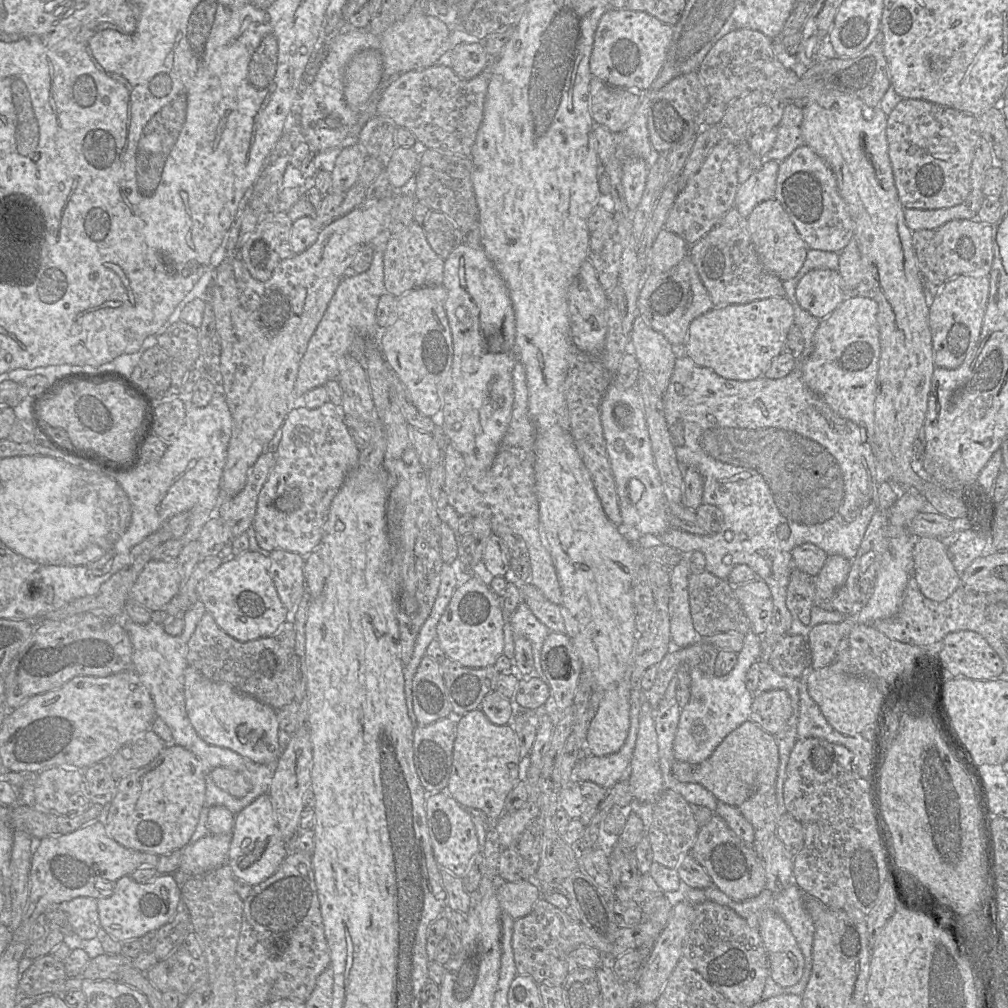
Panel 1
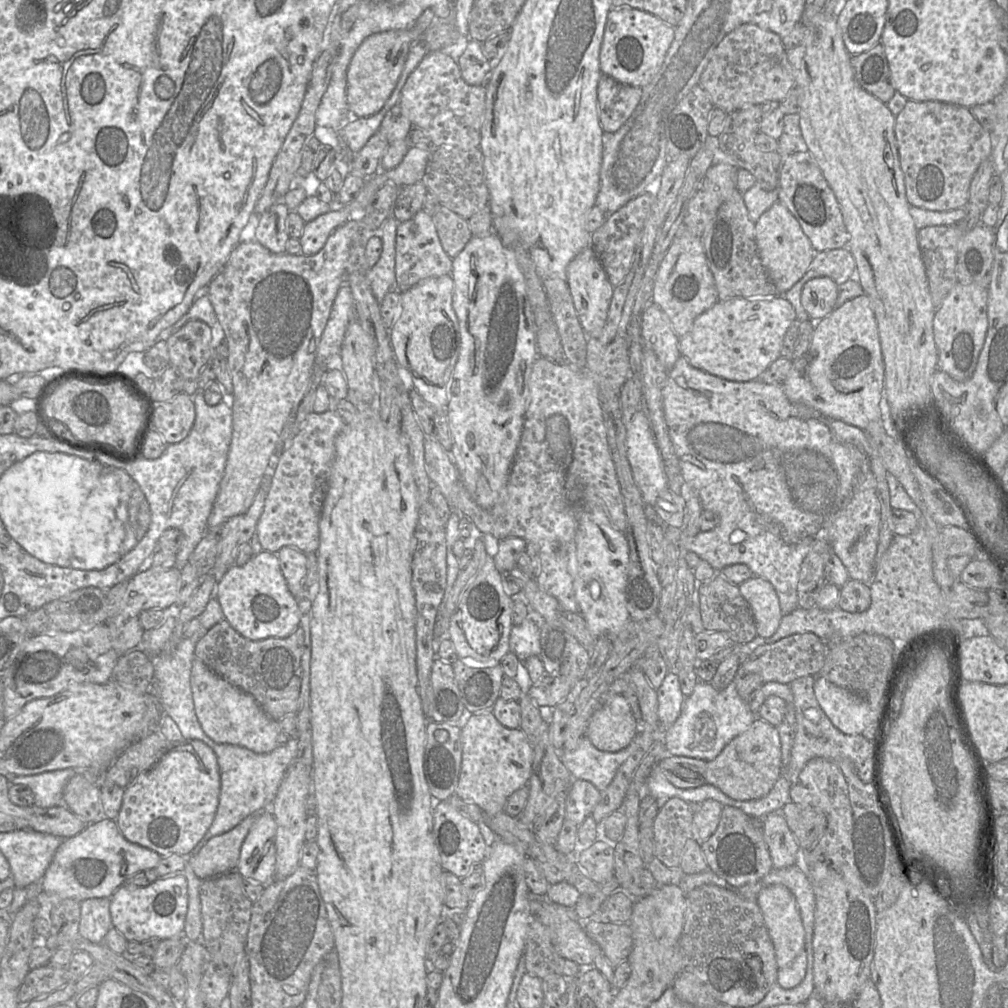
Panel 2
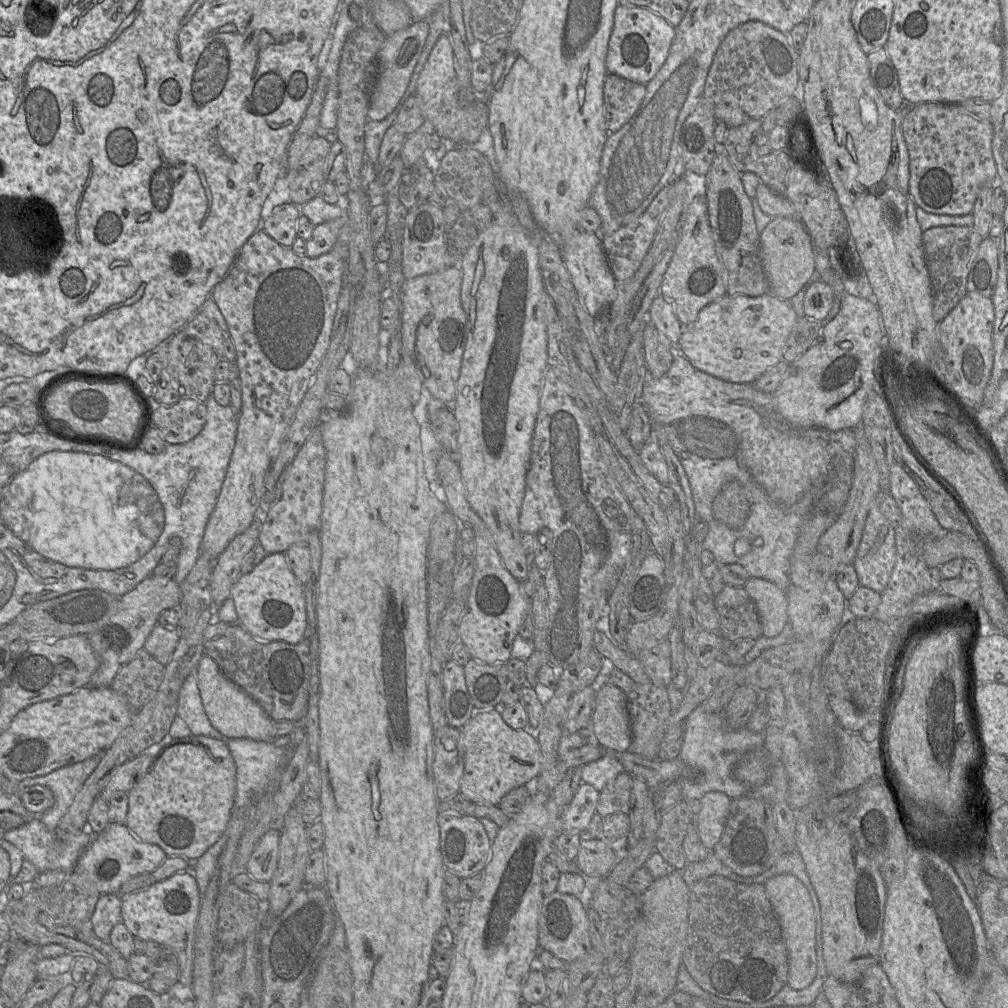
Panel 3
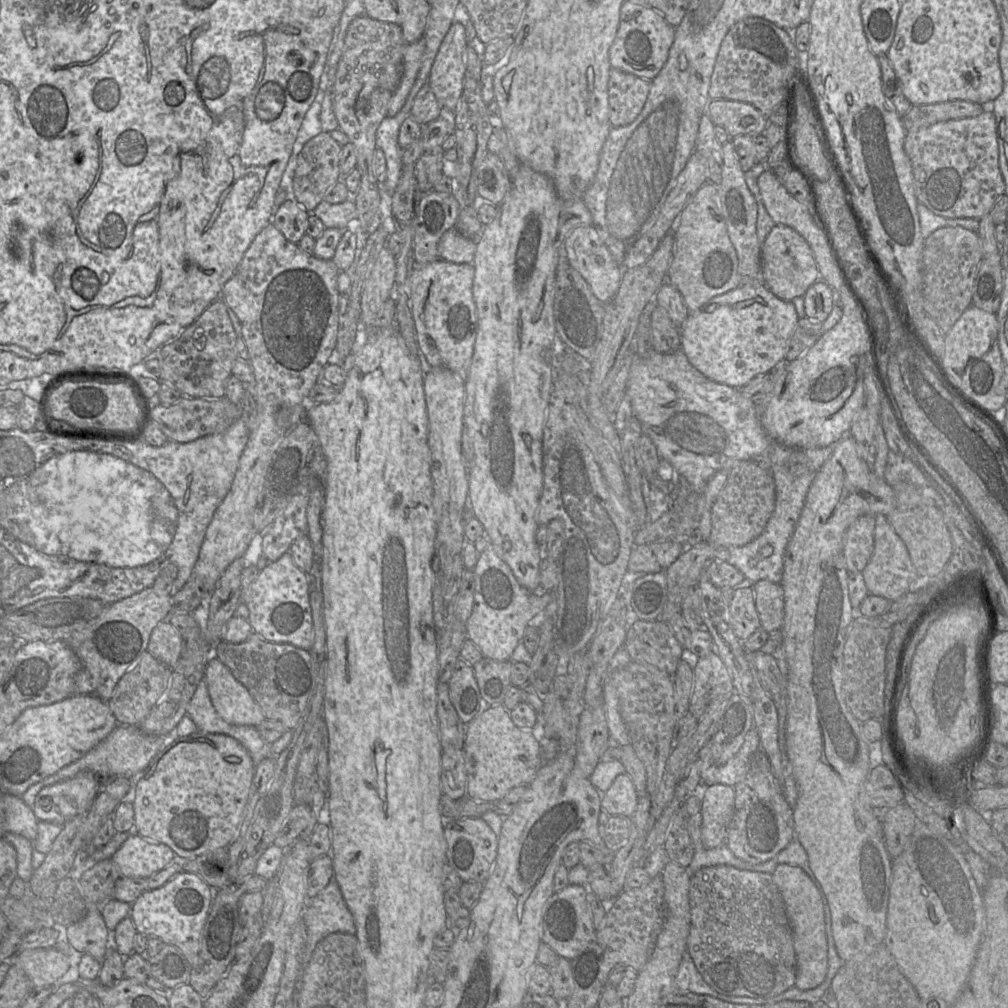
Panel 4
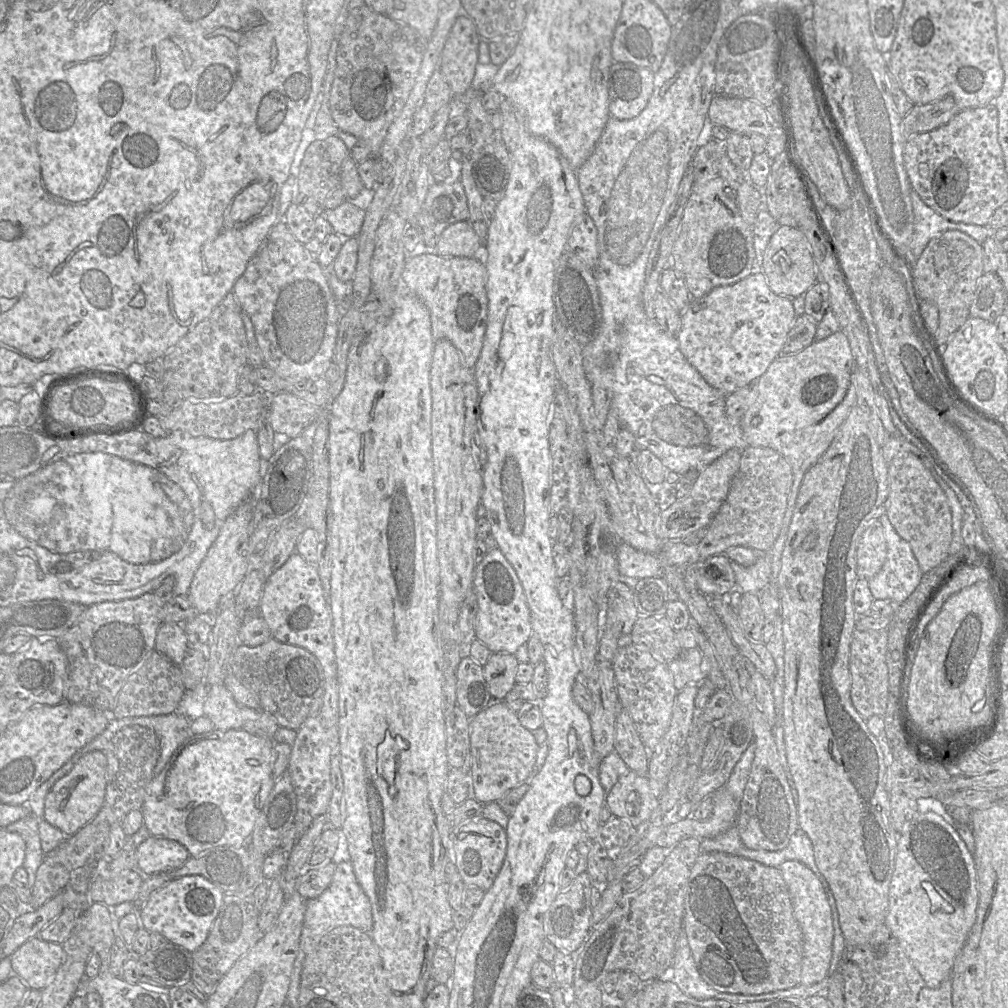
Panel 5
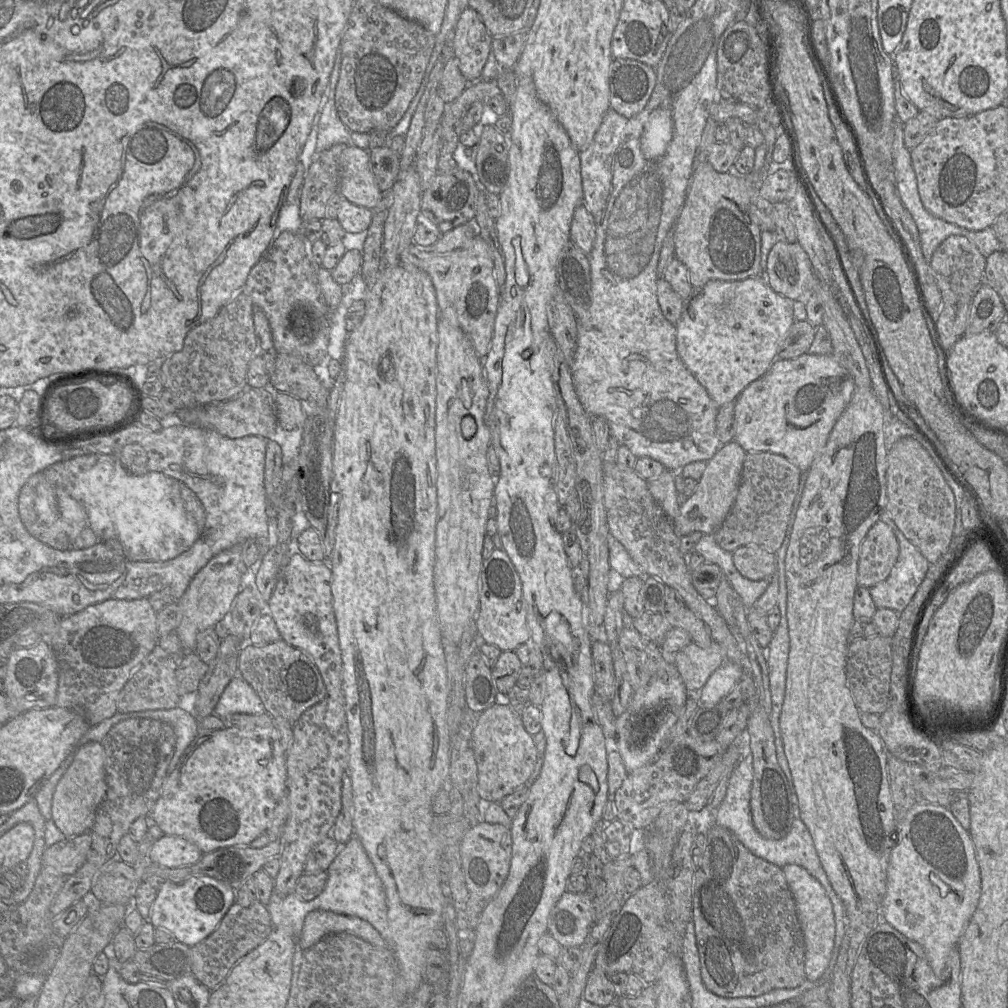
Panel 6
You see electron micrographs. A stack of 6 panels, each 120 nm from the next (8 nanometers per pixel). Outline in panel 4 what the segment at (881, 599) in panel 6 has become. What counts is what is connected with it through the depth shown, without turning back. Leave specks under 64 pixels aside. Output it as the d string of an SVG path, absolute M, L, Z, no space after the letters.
M882 514L875 515L873 552L861 574L869 594L881 596L889 601L894 601L909 592L911 582L917 577L906 545L893 530L887 517Z

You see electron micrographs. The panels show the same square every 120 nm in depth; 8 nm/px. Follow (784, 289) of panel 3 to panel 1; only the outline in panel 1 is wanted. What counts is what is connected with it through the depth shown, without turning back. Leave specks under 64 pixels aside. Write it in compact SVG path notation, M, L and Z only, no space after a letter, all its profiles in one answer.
M776 199L761 202L747 217L747 224L755 252L763 266L781 281L793 278L802 267L809 248L780 202Z

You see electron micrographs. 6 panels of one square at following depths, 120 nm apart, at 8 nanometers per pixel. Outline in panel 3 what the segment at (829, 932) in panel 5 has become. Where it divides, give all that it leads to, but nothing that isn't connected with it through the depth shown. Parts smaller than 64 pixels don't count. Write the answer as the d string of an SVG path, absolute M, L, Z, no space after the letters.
M779 874L765 883L771 906L779 920L788 952L789 970L787 985L801 990L808 987L817 974L816 917L813 903L804 884L792 874Z

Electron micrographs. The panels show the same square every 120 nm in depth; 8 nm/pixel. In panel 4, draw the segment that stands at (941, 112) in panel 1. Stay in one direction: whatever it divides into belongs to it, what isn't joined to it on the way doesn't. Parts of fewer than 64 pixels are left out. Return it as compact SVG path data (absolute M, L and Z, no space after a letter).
M989 107L975 117L942 121L906 132L904 150L911 162L917 201L937 215L979 220L990 213L998 197L1005 194L1005 183L999 168L996 119Z

